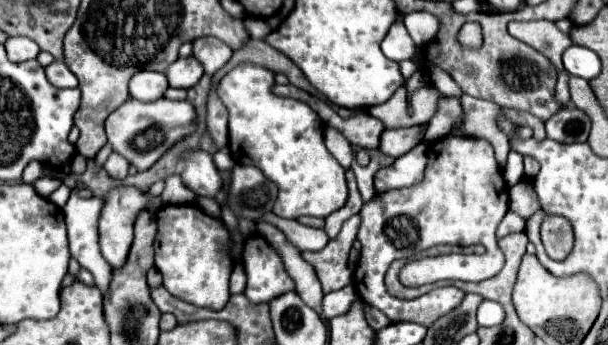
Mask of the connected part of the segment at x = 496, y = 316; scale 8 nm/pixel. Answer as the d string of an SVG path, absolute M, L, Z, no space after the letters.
M483 300L477 308L477 322L479 326L493 326L503 320L503 308L497 302Z

